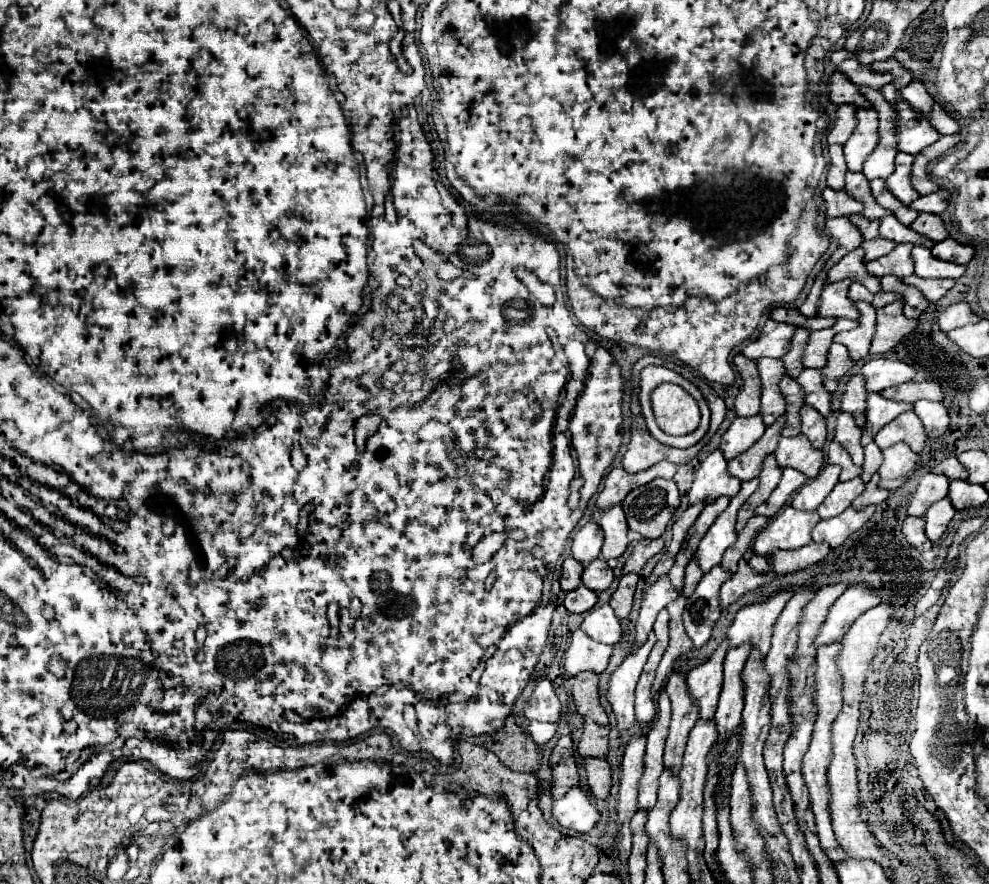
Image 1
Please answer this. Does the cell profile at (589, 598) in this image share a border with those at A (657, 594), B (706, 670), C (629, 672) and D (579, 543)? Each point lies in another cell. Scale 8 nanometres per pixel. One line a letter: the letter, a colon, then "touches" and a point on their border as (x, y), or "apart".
A: apart
B: apart
C: apart
D: apart

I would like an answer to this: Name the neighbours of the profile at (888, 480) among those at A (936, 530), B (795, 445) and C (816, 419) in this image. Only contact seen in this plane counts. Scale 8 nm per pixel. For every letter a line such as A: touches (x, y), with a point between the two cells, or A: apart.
A: apart
B: apart
C: apart

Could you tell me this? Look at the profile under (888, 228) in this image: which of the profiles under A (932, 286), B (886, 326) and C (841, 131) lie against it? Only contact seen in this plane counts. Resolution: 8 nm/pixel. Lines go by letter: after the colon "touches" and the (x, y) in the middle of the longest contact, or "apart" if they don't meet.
A: apart
B: apart
C: apart

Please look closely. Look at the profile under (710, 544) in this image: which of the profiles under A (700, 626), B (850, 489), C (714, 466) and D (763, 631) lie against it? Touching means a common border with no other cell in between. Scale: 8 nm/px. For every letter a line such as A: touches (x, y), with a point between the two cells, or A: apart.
A: touches (712, 568)
B: apart
C: touches (738, 492)
D: apart

